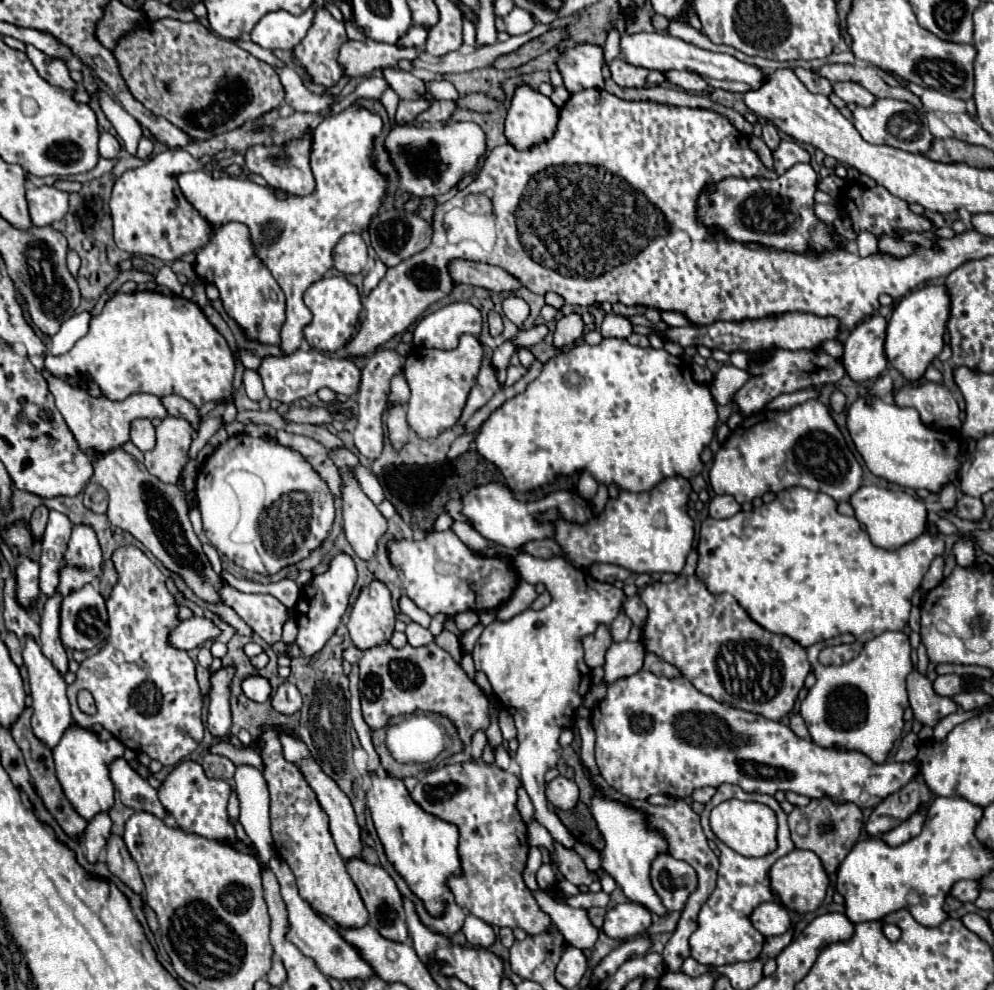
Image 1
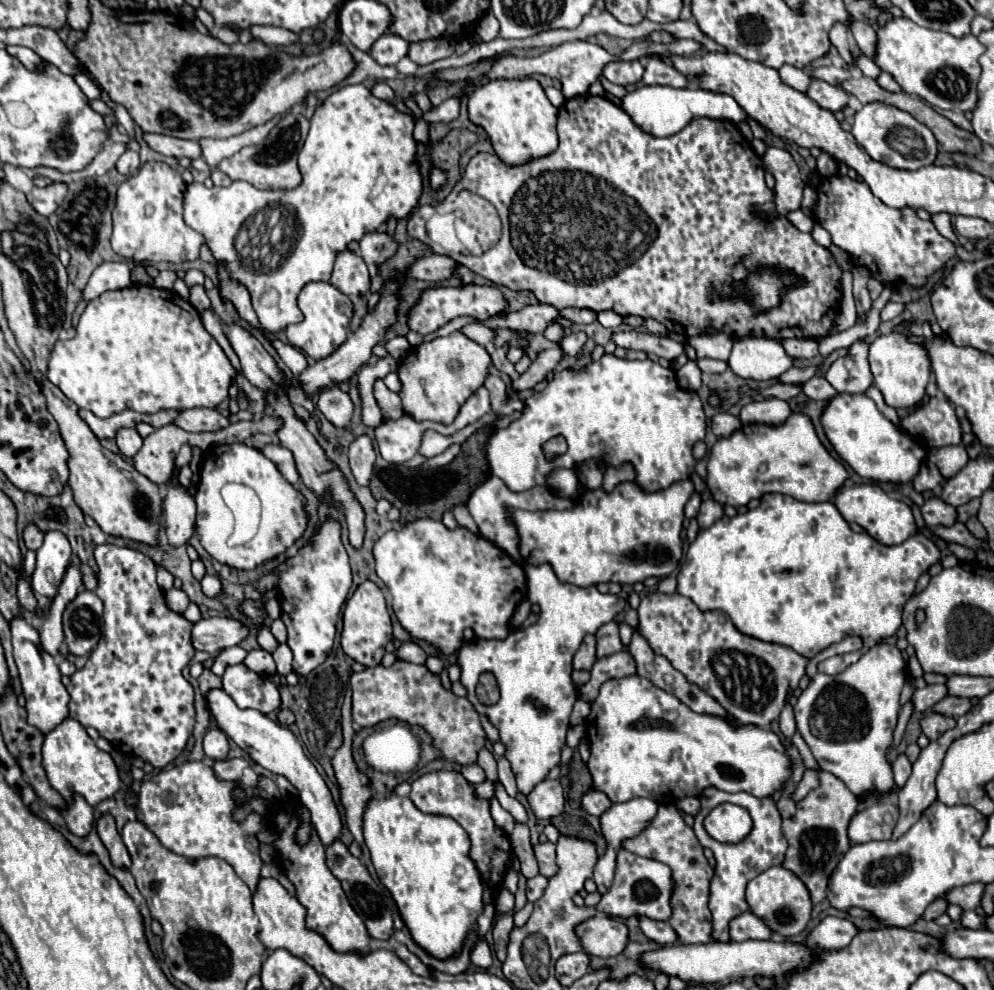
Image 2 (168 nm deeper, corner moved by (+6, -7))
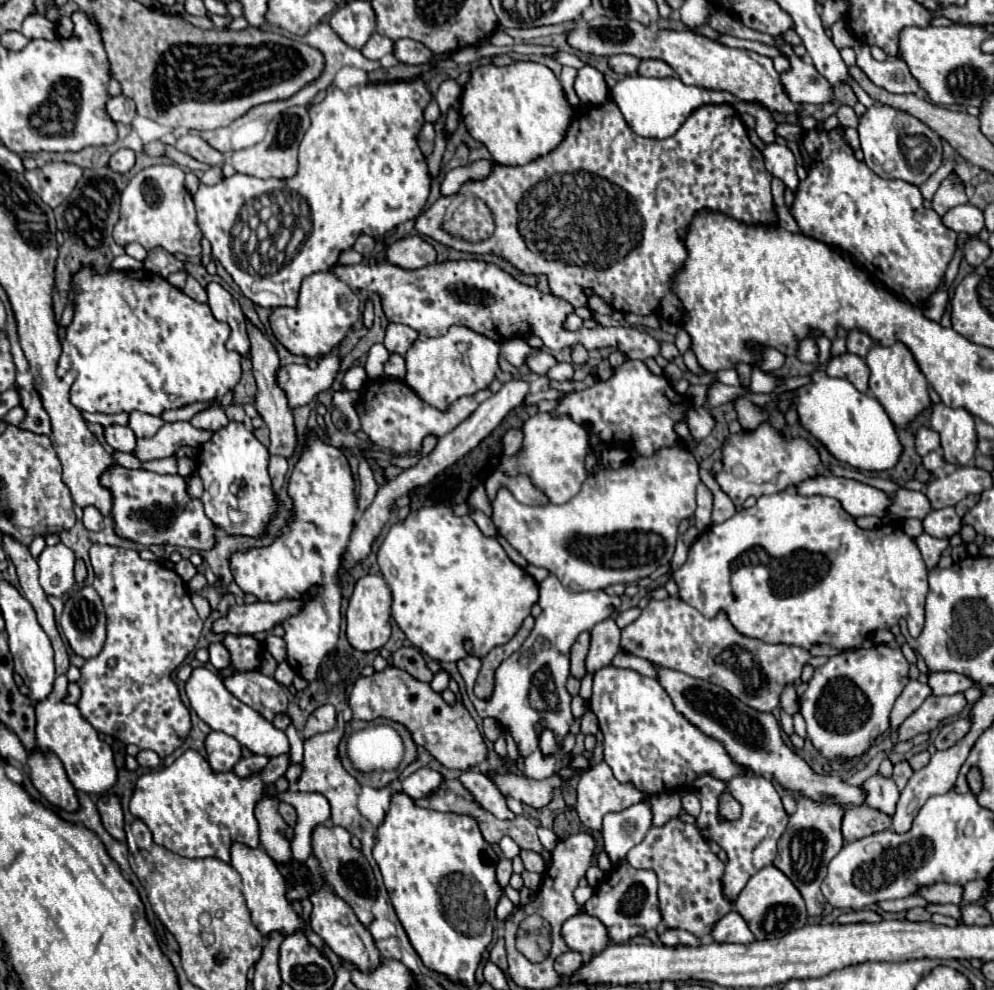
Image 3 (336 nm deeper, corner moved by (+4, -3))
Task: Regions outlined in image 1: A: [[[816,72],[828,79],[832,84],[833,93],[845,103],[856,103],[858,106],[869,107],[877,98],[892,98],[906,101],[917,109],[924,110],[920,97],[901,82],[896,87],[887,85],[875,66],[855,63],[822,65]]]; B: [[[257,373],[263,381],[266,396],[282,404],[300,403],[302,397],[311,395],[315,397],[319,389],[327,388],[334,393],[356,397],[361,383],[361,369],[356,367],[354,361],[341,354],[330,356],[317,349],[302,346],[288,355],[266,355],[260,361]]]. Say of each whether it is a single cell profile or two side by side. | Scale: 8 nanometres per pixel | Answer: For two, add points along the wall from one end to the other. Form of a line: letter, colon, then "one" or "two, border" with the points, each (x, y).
A: two, border (833, 84), (837, 81), (857, 82), (876, 98)
B: one

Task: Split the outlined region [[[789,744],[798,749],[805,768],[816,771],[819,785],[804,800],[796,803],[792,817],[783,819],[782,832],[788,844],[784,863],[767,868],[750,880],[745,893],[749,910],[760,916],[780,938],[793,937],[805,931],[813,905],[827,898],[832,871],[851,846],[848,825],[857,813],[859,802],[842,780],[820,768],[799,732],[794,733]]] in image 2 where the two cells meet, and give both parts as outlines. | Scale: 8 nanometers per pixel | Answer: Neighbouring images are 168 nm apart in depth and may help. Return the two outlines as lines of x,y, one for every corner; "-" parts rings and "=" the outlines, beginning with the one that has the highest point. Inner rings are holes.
799,732
794,733
789,744
798,749
805,768
816,771
819,785
810,791
804,800
796,803
796,810
792,817
783,819
782,832
788,849
781,866
792,870
802,879
810,891
813,905
817,905
827,898
828,882
832,871
851,846
848,825
857,813
859,801
842,780
820,768
=
772,866
750,880
746,887
746,901
750,905
749,910
756,916
760,916
770,929
775,932
776,937
790,937
805,931
811,920
813,903
810,891
792,870
784,866

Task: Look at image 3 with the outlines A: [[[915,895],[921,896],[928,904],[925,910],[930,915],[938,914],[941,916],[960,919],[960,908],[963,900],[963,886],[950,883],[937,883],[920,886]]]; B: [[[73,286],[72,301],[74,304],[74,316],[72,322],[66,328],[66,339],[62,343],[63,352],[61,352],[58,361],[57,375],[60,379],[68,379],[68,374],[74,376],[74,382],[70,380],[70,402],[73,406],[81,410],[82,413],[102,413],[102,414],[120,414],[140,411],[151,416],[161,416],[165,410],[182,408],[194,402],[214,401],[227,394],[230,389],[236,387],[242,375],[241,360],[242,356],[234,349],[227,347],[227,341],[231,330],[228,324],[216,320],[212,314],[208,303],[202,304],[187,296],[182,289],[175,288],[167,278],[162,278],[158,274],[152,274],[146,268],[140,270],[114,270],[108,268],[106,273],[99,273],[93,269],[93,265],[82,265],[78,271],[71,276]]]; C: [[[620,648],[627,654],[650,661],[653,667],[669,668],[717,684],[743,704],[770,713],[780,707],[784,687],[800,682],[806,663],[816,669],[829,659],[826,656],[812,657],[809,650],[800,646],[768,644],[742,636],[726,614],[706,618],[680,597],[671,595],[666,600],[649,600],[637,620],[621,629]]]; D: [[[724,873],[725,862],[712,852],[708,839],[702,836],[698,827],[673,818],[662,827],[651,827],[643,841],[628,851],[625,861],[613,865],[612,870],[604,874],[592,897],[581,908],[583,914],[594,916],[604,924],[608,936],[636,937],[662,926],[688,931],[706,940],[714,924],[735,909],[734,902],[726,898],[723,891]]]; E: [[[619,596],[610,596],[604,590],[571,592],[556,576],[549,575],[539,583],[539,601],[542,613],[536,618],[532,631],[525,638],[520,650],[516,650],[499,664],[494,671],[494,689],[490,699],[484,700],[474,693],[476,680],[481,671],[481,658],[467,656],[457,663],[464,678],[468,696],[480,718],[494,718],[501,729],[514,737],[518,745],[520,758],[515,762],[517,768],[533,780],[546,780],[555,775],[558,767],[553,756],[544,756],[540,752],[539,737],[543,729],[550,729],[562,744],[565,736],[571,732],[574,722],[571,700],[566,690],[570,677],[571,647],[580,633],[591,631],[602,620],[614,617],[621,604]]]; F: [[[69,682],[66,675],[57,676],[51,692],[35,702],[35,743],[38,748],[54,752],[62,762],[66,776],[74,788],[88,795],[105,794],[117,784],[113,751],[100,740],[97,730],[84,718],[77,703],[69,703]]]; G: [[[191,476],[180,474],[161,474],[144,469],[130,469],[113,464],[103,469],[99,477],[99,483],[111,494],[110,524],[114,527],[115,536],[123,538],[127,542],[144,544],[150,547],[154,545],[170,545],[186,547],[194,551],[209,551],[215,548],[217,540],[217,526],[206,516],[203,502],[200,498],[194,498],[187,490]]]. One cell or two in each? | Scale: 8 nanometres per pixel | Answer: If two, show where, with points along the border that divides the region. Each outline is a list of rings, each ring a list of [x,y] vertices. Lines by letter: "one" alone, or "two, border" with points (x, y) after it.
A: two, border (928, 903), (953, 903), (958, 905)
B: one
C: one
D: two, border (625, 861), (633, 867), (649, 869), (654, 873), (662, 925)
E: one
F: one
G: one

